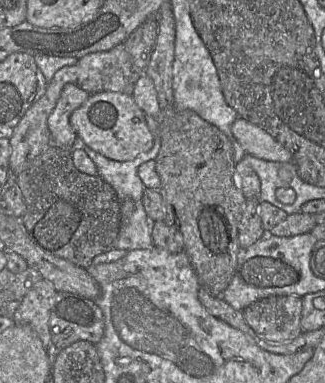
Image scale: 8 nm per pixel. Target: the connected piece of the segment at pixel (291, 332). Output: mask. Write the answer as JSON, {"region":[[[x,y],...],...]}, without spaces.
{"region":[[[273,295],[242,310],[248,325],[269,342],[288,342],[302,332],[303,299],[298,295]]]}

